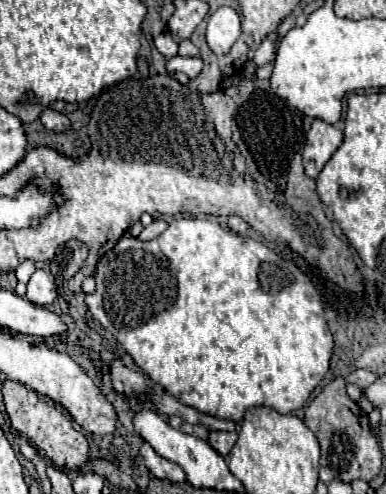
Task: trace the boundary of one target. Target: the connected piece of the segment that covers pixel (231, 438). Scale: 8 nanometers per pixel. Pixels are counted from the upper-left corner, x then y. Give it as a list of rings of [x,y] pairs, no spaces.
[[[213,431],[209,435],[209,445],[223,457],[229,457],[233,445],[237,441],[237,433],[227,433],[227,431]]]

